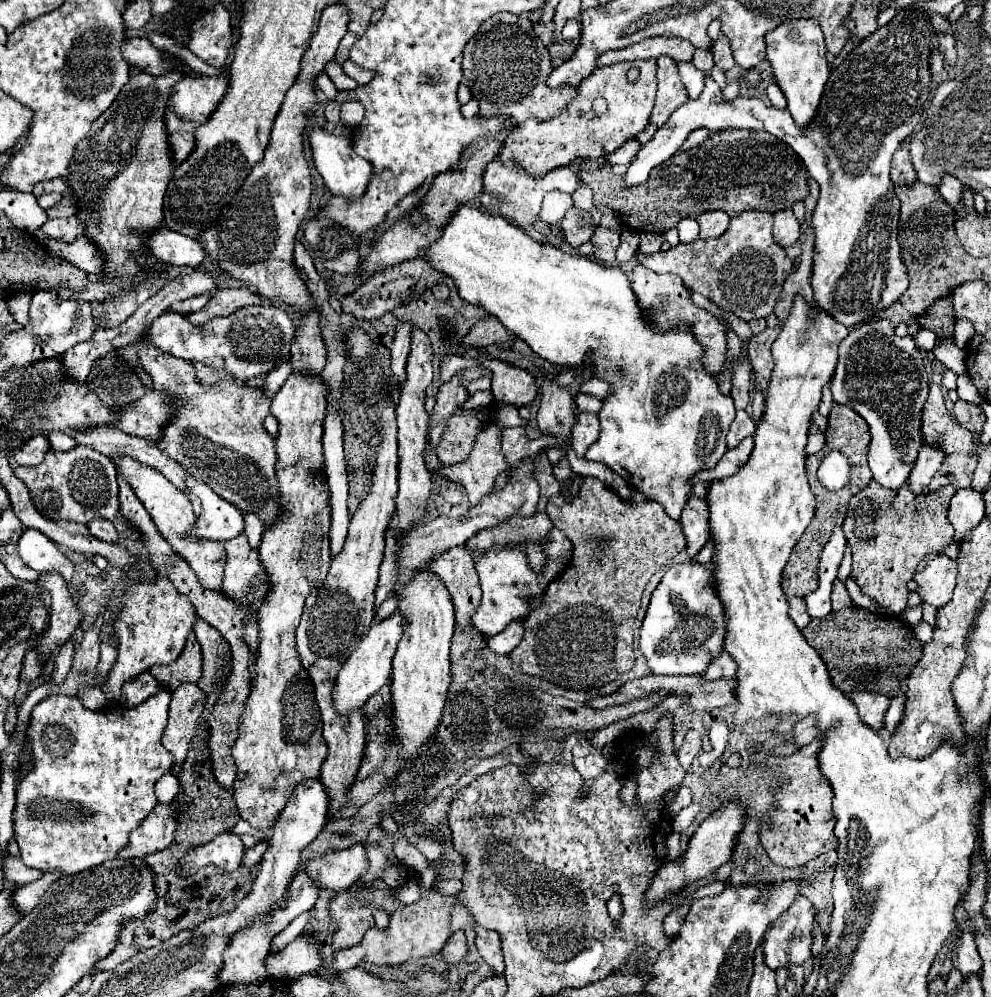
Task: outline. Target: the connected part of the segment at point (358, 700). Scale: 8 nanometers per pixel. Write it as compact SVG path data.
M399 610L393 612L391 616L387 616L381 622L373 622L373 626L365 634L365 638L359 642L357 650L343 664L343 668L341 668L341 672L337 676L337 684L335 684L335 690L333 690L333 706L337 708L339 714L347 716L351 710L363 708L367 698L377 694L389 682L391 658L395 654L397 642L403 636L405 624L407 624L407 620L405 620L405 616Z

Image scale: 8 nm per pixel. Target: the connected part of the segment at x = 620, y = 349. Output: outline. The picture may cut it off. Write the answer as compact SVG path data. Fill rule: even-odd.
M463 204L455 210L455 216L451 214L449 222L445 224L445 228L441 230L441 238L437 238L435 242L431 242L429 248L425 248L425 254L423 258L435 268L439 270L441 274L445 274L447 278L453 280L453 284L457 286L457 292L459 296L469 302L469 304L477 304L481 308L485 308L491 316L499 318L499 322L515 336L519 336L521 340L527 342L527 346L537 354L541 356L543 360L551 362L551 364L559 364L559 366L565 366L565 368L575 368L575 366L589 366L595 374L595 378L599 380L605 380L613 386L613 396L609 396L605 402L603 402L603 408L601 408L601 432L599 432L599 438L587 448L587 460L595 460L595 462L603 462L607 464L615 474L619 474L627 484L635 486L641 494L645 494L647 498L659 502L663 508L665 508L665 514L673 520L679 520L681 518L681 510L685 506L685 502L689 500L689 496L693 494L693 474L697 474L699 470L711 470L717 466L717 462L721 460L721 456L727 452L727 444L725 444L725 432L723 432L723 426L721 424L715 424L715 428L711 426L709 430L709 420L723 420L727 416L735 416L735 406L733 406L733 400L723 396L719 392L719 386L717 386L717 378L707 374L703 368L699 368L699 362L697 362L697 356L703 354L703 348L701 344L693 338L693 334L689 332L687 326L679 326L679 330L671 330L667 334L661 334L661 332L655 332L653 326L643 318L641 314L641 308L631 292L631 282L629 278L625 276L625 272L619 268L619 266L601 266L601 264L595 264L593 260L587 260L585 256L571 256L567 250L563 248L557 248L557 246L551 246L551 244L539 244L535 242L531 236L527 236L519 226L511 226L505 218L501 216L493 216L481 208L473 208L469 204ZM695 404L703 404L703 410L699 410L699 414L695 414Z

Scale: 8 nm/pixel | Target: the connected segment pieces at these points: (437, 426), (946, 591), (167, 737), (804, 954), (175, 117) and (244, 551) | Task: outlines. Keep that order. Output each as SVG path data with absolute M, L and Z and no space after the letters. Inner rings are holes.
M455 374L449 382L441 384L437 392L437 406L429 414L429 444L435 448L445 434L447 420L453 416L459 404L463 404L469 398L469 392L461 384L461 374Z
M939 554L933 560L929 560L927 566L915 574L913 580L919 586L919 590L917 590L919 598L925 604L941 608L953 596L955 576L957 576L955 560L951 560L945 554Z
M183 684L171 692L169 718L163 730L161 744L175 756L173 774L179 774L187 756L189 742L197 732L197 722L203 710L203 690L197 684Z
M799 896L797 902L785 910L779 920L775 920L775 924L769 928L769 932L765 934L765 944L763 944L763 962L771 968L771 970L779 970L779 968L789 968L791 964L803 964L807 958L811 958L811 946L813 946L813 924L815 924L817 912L815 906L805 898Z
M185 76L173 86L173 90L167 98L167 108L165 108L163 120L165 120L165 126L167 126L167 140L169 140L175 164L181 164L193 152L195 128L209 120L209 114L217 110L225 92L227 92L227 76L221 76L221 78L211 78L211 76L193 76L191 78L191 76Z
M245 534L221 544L227 552L223 580L225 596L243 606L259 608L263 596L267 594L267 578L263 566L259 564L259 552L249 546Z

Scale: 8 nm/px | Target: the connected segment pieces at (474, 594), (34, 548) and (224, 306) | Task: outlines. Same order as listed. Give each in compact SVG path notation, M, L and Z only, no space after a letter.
M455 546L445 550L443 556L437 554L431 558L429 568L445 582L457 608L457 622L461 626L469 624L471 612L479 606L481 600L481 586L471 562L471 552L465 550L465 546Z
M27 528L17 542L17 552L29 568L33 568L37 572L61 574L67 580L69 591L75 592L73 587L71 589L71 578L75 574L73 562L67 556L63 556L63 552L59 552L57 544L51 542L43 532L39 532L35 528Z
M221 288L211 296L211 300L207 302L207 306L203 306L203 310L187 314L187 320L193 326L205 326L211 318L229 316L231 312L239 310L241 306L249 306L249 304L261 304L259 296L253 294L251 290L247 290L247 288Z

